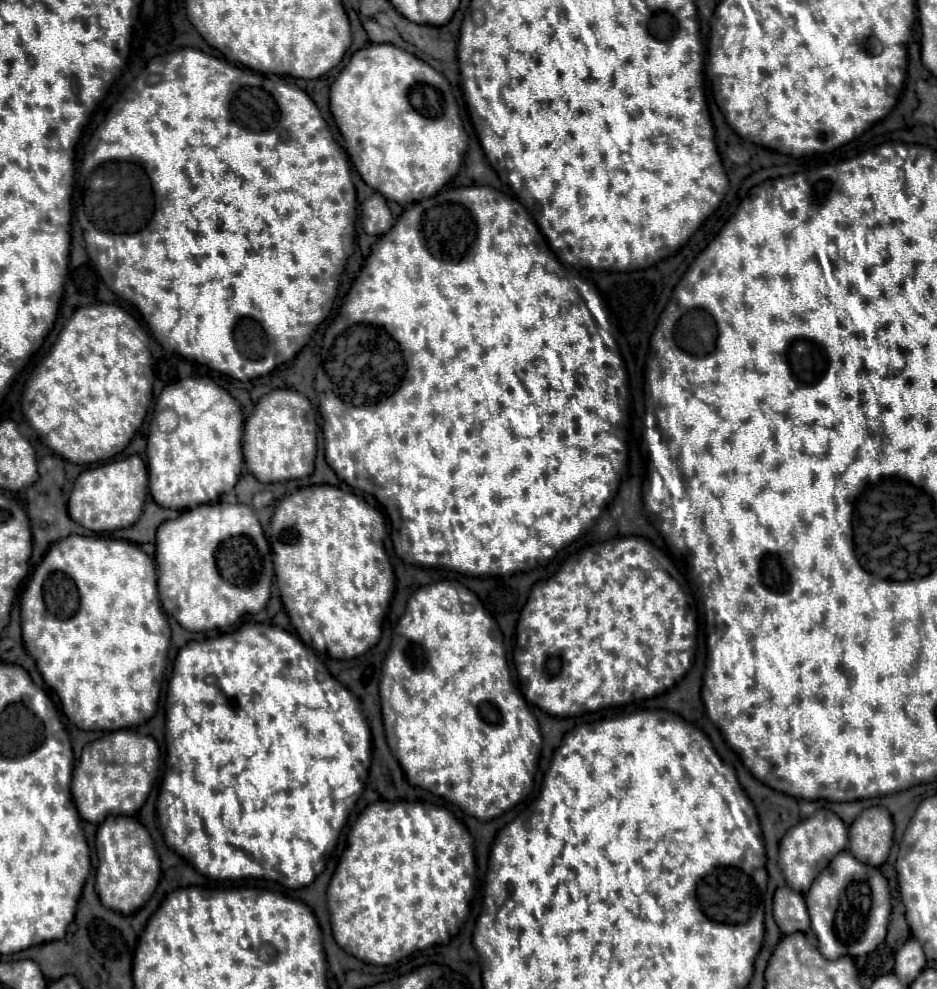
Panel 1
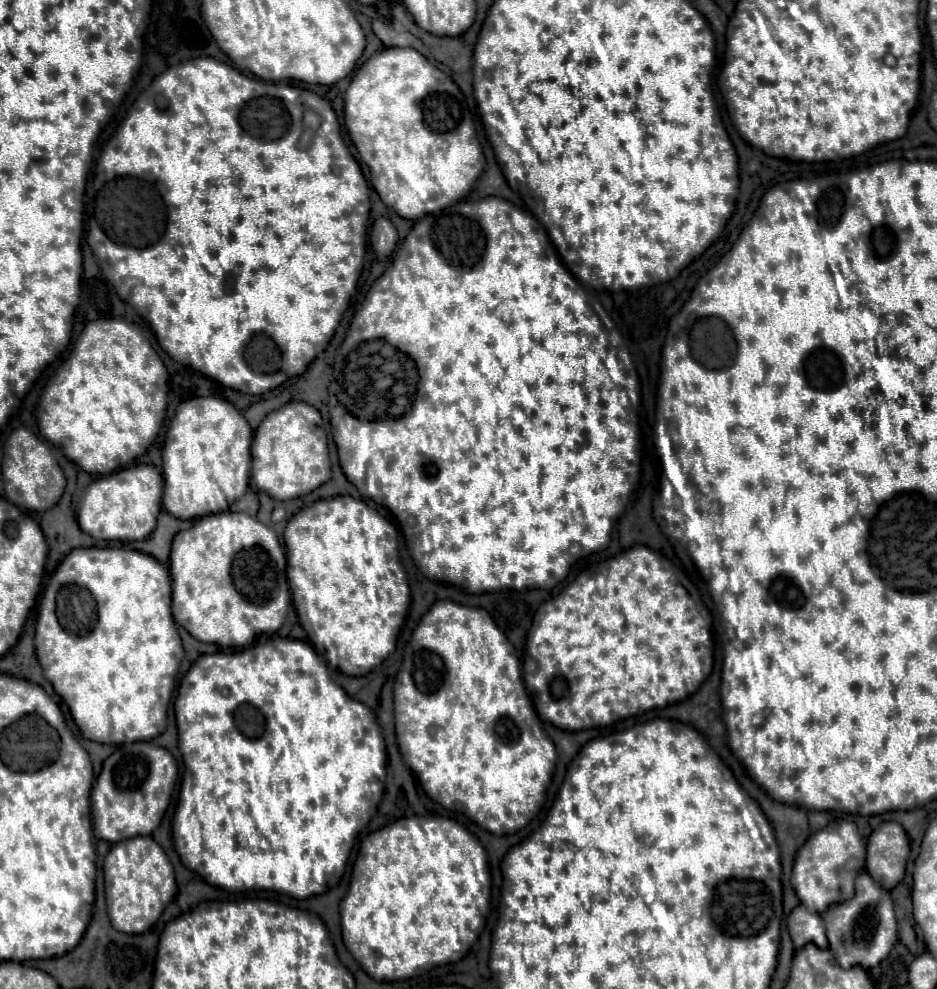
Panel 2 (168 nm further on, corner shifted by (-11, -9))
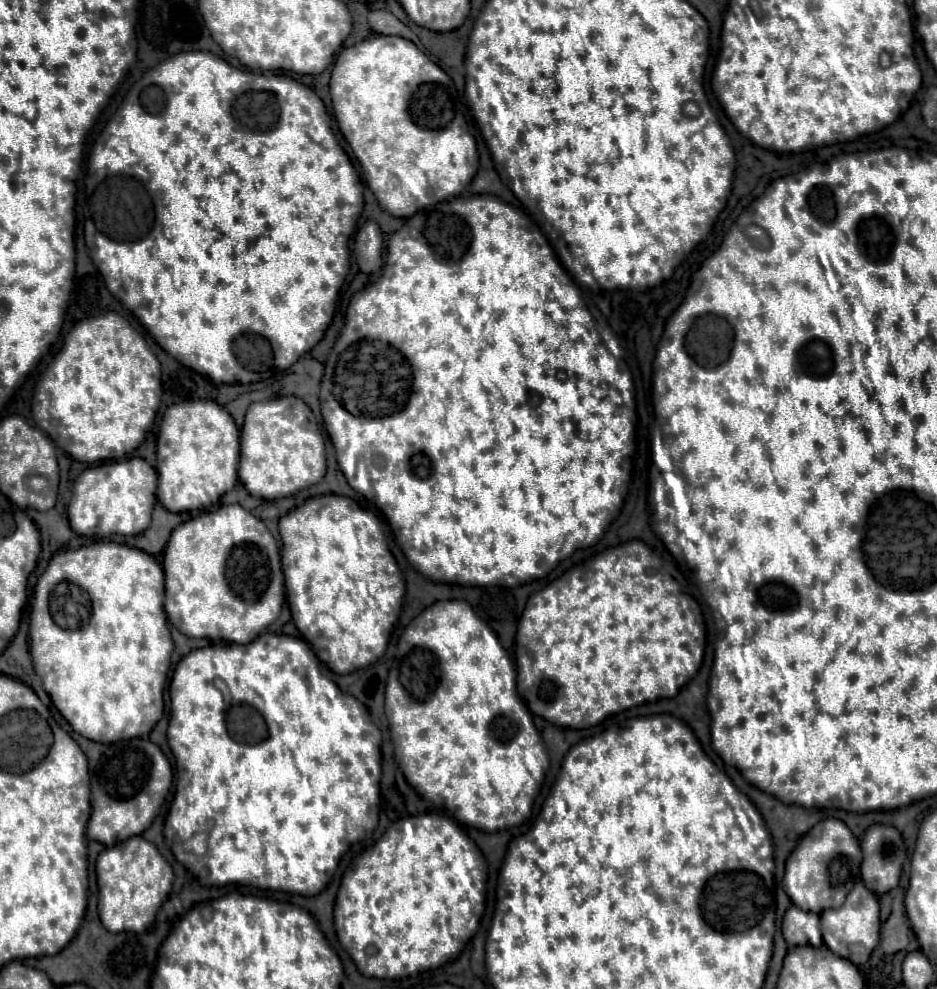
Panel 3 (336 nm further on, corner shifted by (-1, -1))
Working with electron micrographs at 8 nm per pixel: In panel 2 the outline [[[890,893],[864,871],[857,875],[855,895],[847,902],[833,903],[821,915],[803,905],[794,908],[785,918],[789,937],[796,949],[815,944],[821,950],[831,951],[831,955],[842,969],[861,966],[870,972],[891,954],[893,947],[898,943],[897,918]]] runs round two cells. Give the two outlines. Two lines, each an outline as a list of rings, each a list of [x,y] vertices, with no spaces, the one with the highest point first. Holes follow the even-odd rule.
[[[864,871],[856,877],[855,895],[847,902],[833,903],[821,914],[828,937],[828,950],[842,969],[861,966],[870,972],[893,951],[898,943],[898,930],[890,893]]]
[[[798,905],[791,912],[785,918],[785,923],[795,948],[802,949],[807,944],[815,944],[821,950],[828,950],[828,937],[822,915],[808,910],[803,905]]]

